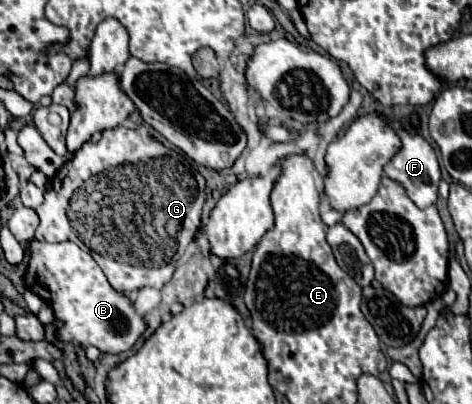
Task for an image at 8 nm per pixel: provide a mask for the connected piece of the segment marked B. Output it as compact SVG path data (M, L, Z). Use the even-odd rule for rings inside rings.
M31 240L25 286L51 306L53 316L59 322L55 328L57 342L73 344L77 348L95 346L103 354L121 354L131 350L147 330L147 322L137 314L129 298L107 282L99 264L75 246L75 242L49 244Z

